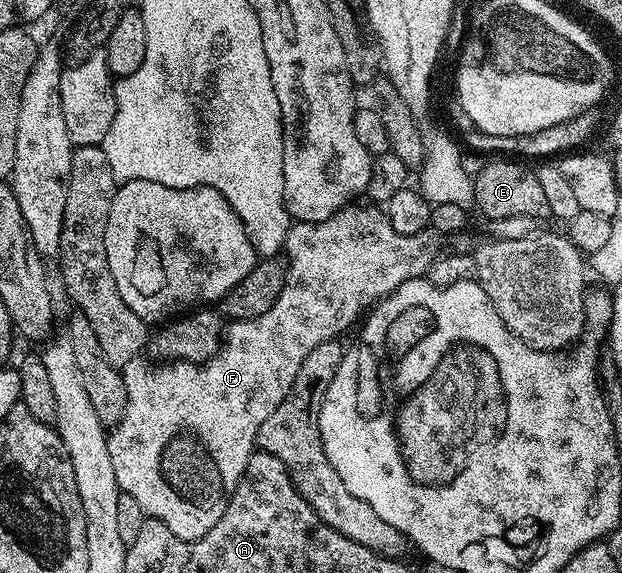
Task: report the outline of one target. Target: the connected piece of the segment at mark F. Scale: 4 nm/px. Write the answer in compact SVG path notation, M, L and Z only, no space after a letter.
M371 203L359 204L346 205L333 215L329 215L324 221L295 221L292 224L291 230L287 232L285 242L287 278L285 279L285 287L281 287L281 295L277 295L277 303L273 303L273 307L269 307L269 311L265 311L265 315L255 317L251 321L230 322L227 327L229 328L228 331L227 328L225 331L225 340L220 344L218 353L209 358L207 362L172 361L160 364L158 366L160 369L155 369L156 362L154 360L140 355L134 357L128 365L122 366L121 372L127 392L127 406L118 425L107 433L109 459L113 459L113 475L119 484L119 492L133 495L133 499L137 499L137 504L141 506L143 514L147 517L156 517L161 523L165 523L165 527L169 527L169 531L173 531L173 535L177 535L177 539L185 539L186 541L201 539L215 526L217 519L221 519L233 491L243 477L251 454L256 452L259 432L265 419L269 419L269 415L273 415L273 411L277 411L277 407L281 407L285 395L289 395L293 383L299 377L305 359L309 359L309 351L321 347L321 343L336 340L338 335L343 335L339 333L345 332L357 317L362 318L372 306L382 301L384 297L388 297L394 289L401 287L406 281L423 277L429 271L431 264L444 254L445 235L443 233L427 226L417 235L401 235L401 231L393 231L393 223L389 223L387 214L382 208Z

